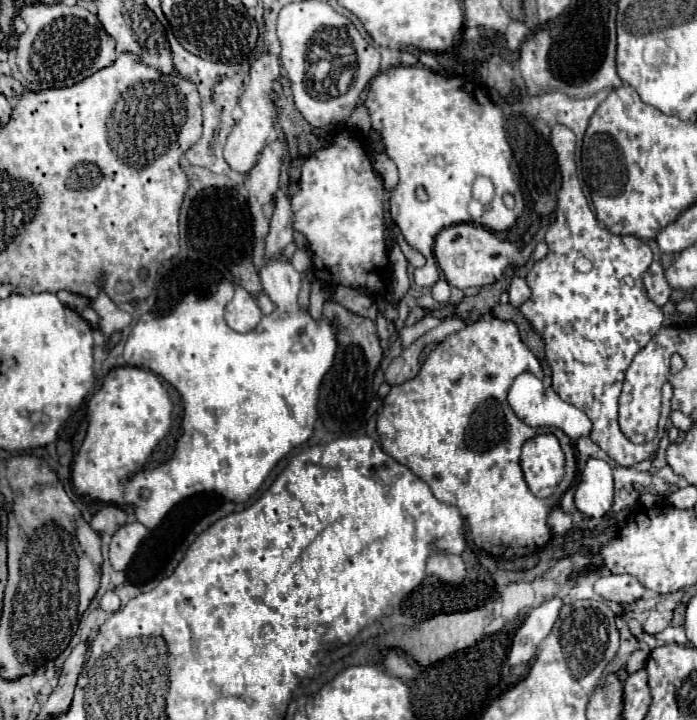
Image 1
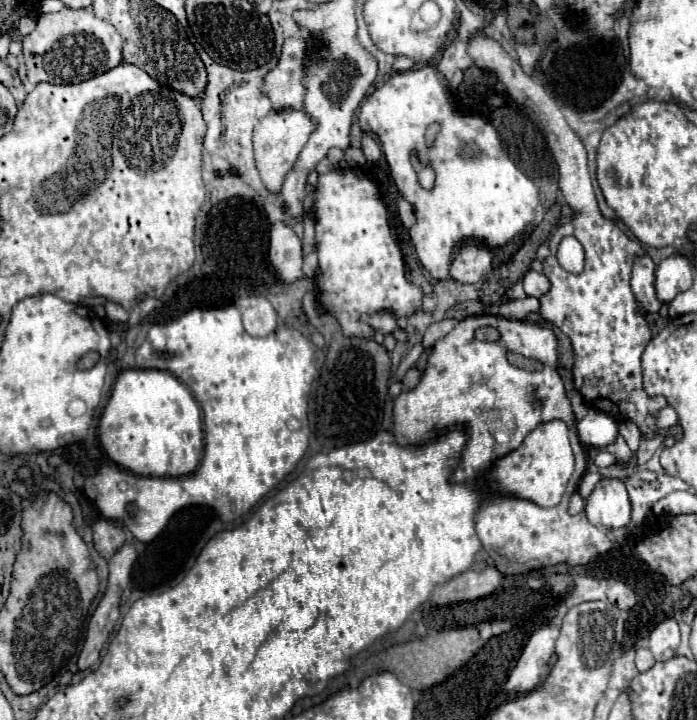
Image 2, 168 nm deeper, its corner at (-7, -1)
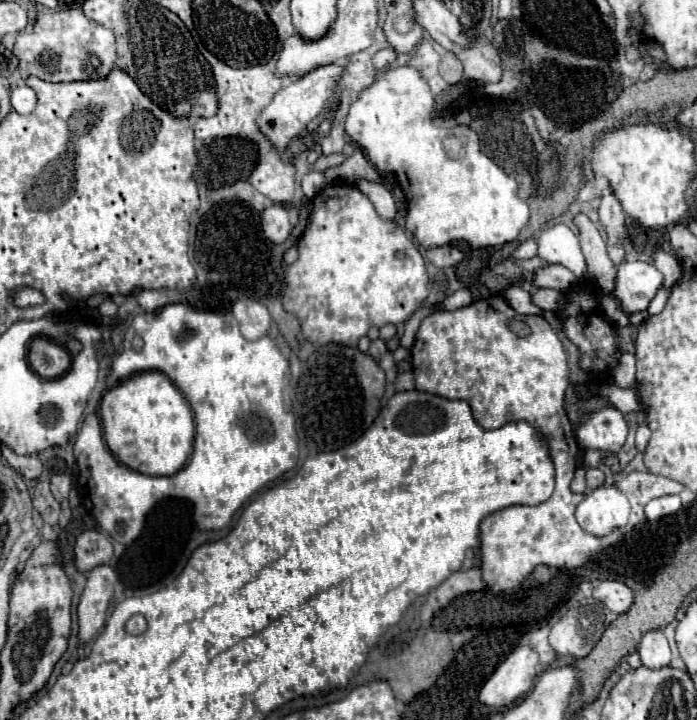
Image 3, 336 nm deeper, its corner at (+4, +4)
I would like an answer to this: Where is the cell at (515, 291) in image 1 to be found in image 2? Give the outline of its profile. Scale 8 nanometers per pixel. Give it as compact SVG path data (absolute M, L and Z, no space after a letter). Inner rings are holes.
M530 270L524 276L524 290L526 290L528 296L540 298L540 296L544 296L550 290L550 280L542 272L532 272Z

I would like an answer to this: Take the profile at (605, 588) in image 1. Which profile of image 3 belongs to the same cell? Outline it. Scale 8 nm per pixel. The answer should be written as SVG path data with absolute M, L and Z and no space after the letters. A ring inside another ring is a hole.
M601 581L595 587L593 597L603 601L613 613L625 613L633 603L631 589L625 583L617 583L617 581Z

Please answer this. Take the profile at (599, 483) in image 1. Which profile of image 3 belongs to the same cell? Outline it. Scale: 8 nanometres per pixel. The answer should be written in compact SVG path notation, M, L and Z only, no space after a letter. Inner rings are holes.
M599 485L577 505L577 523L597 537L627 525L629 501L615 485Z

